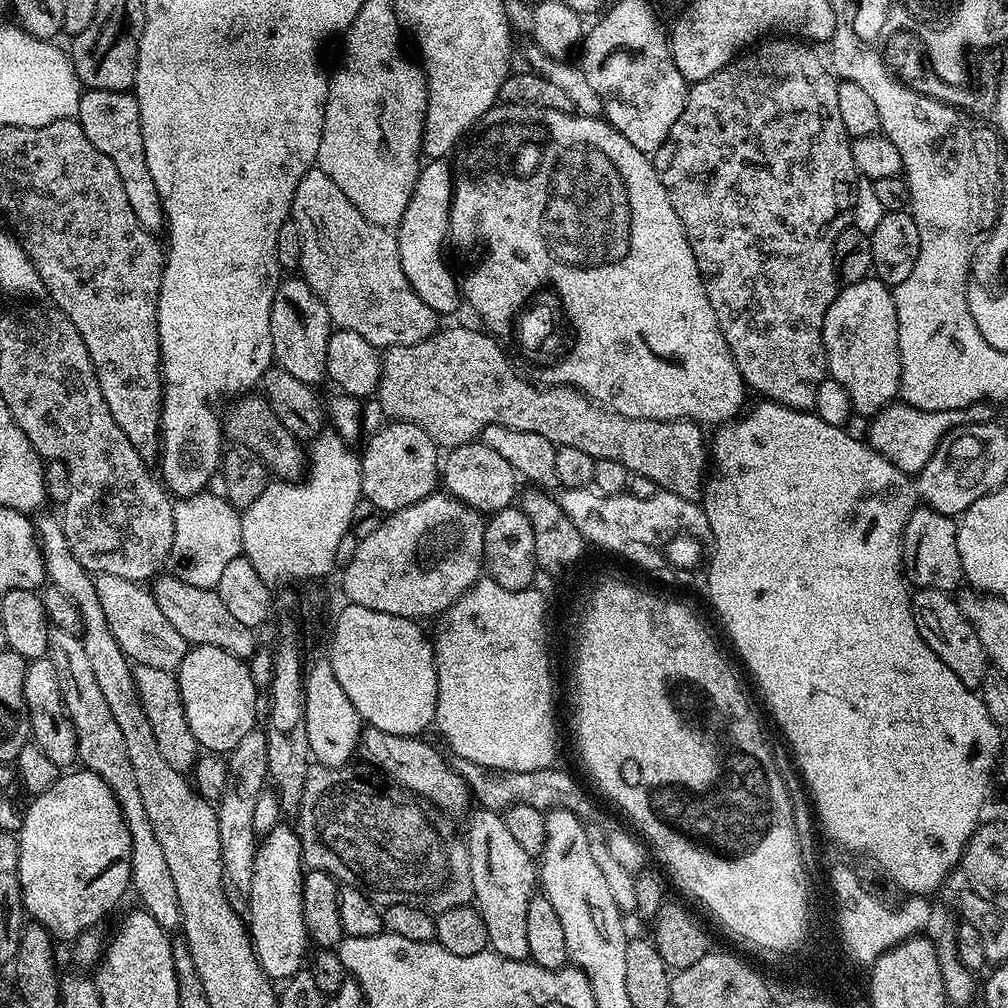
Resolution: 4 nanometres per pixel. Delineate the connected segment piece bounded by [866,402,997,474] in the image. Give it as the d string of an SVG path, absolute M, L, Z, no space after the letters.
M893 402L871 417L866 435L866 443L876 452L882 453L889 464L898 466L906 474L919 474L930 462L934 450L938 450L938 442L944 435L963 424L990 424L997 419L991 403L971 404L969 408L952 408L949 412L931 412L921 408L913 408L911 404Z

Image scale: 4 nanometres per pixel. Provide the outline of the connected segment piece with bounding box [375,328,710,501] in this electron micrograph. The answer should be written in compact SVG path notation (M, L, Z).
M448 328L445 332L444 329L438 330L430 338L417 344L396 344L387 349L380 362L380 385L375 391L385 417L426 430L433 442L444 450L473 443L486 426L500 424L510 430L530 430L530 434L542 434L542 438L550 438L550 442L557 448L575 446L595 460L622 462L629 473L650 478L657 489L673 492L690 500L701 499L706 483L706 469L710 464L706 436L704 440L705 429L701 425L691 420L626 418L589 400L575 388L535 388L512 369L511 362L496 345L499 344L497 337L487 331L479 331L475 332L472 328Z

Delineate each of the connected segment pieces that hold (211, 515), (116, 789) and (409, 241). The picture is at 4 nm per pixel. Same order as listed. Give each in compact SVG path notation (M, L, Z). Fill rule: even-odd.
M203 492L173 503L175 534L170 564L173 575L192 586L216 588L227 563L242 554L241 513L219 493Z
M59 630L51 633L48 652L56 667L60 687L64 689L64 705L76 731L77 759L87 771L98 774L110 786L130 832L131 891L133 893L136 891L140 895L140 900L144 903L141 904L143 911L149 912L163 928L179 929L182 917L178 890L174 890L174 878L170 878L170 866L166 866L162 846L158 846L158 838L154 838L150 818L146 818L146 810L142 806L142 794L138 794L138 782L134 782L134 770L126 751L126 742L122 739L122 730L119 729L118 722L114 722L114 714L110 714L106 697L102 695L98 681L94 679L90 657L86 655L80 636L71 636Z
M432 158L423 165L420 178L412 191L410 206L406 206L406 214L402 214L394 232L398 246L398 258L402 262L402 270L410 286L418 294L418 298L422 298L422 302L426 302L426 306L430 306L430 310L438 314L452 312L459 304L462 304L462 288L458 283L458 276L448 269L448 264L444 261L444 244L446 248L446 241L449 239L448 219L452 209L452 189L454 187L454 172L448 169L448 162L444 158Z

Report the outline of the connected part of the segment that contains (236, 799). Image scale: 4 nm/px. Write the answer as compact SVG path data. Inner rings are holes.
M255 728L238 742L226 760L225 784L220 802L216 804L219 841L222 847L223 888L228 901L238 913L243 913L252 889L254 858L257 840L253 828L254 809L257 799L264 791L268 775L268 738L265 731Z

